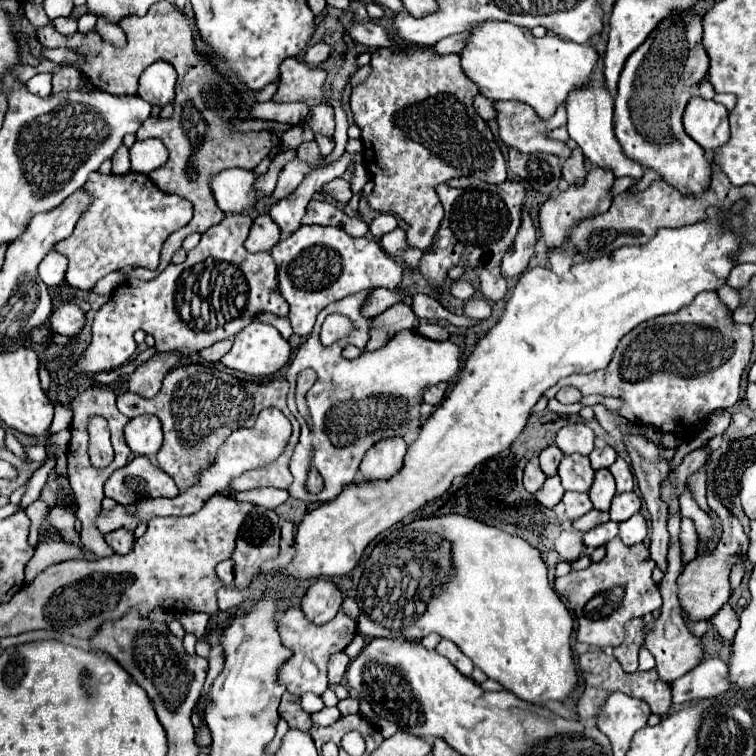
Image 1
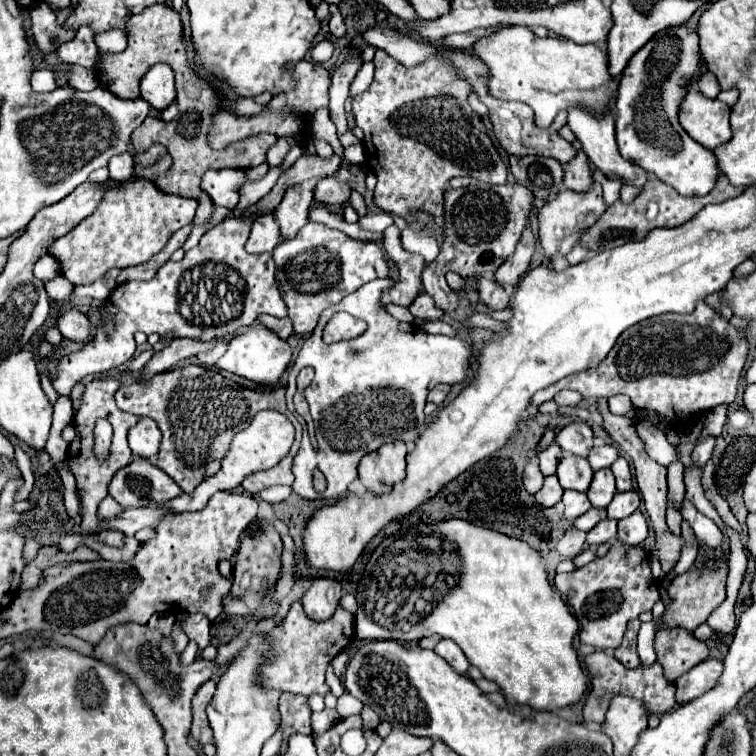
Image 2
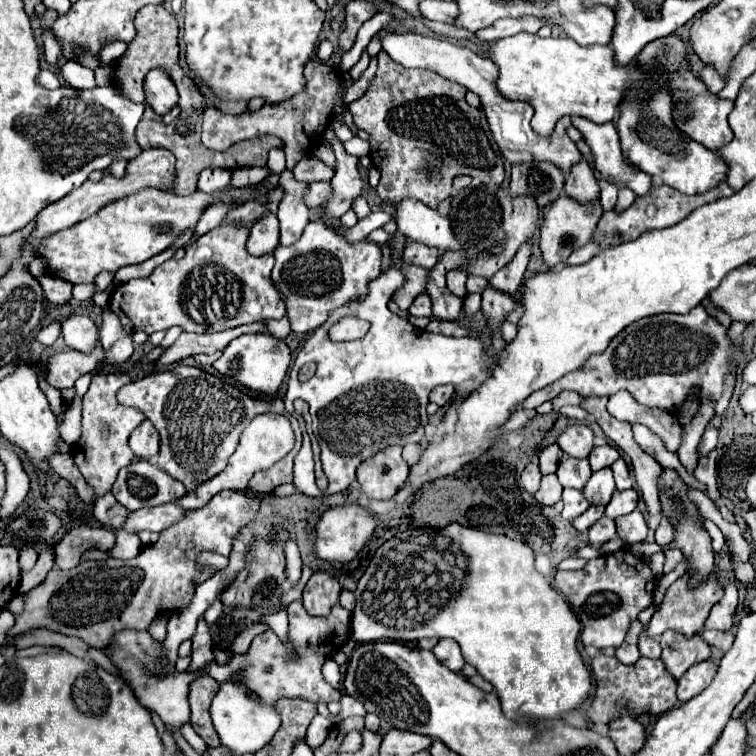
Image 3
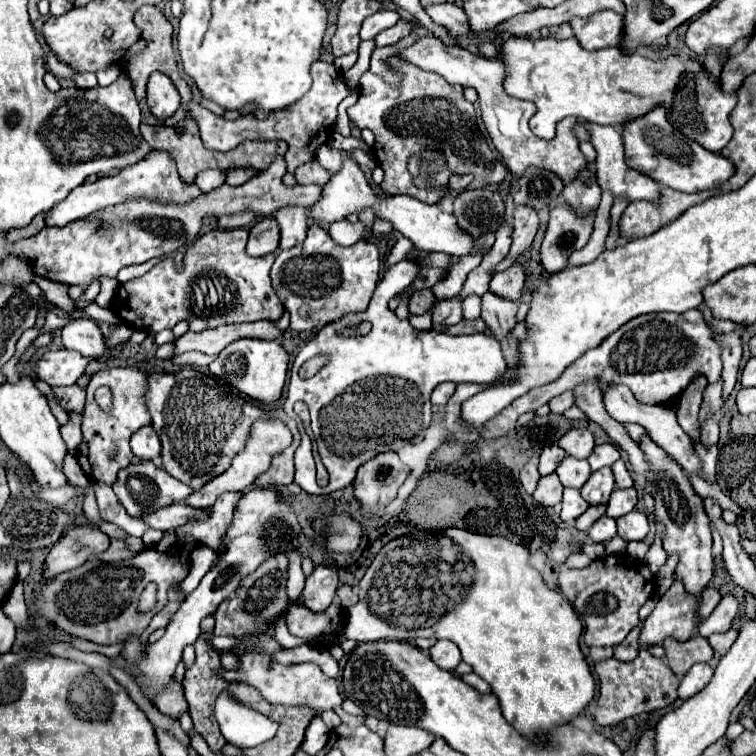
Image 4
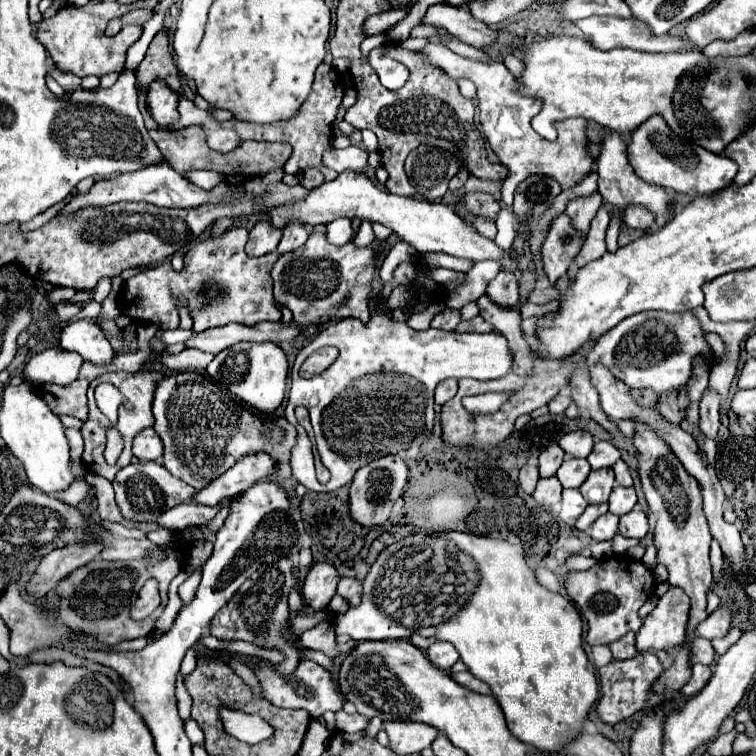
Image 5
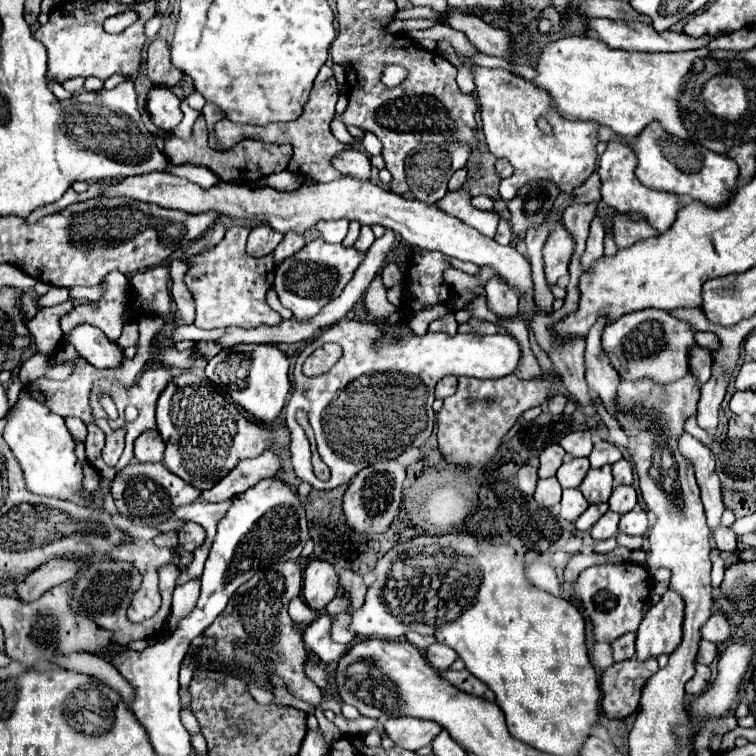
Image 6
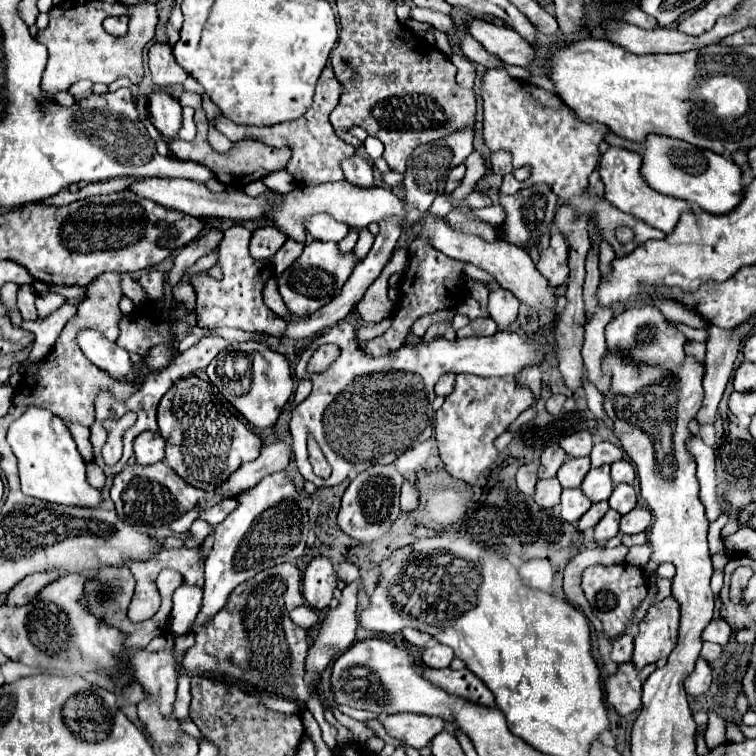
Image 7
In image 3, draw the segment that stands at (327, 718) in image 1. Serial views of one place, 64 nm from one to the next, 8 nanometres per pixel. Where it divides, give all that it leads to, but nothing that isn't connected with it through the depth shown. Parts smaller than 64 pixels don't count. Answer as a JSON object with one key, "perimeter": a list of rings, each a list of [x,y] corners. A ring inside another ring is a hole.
{"perimeter":[[[316,714],[310,722],[310,726],[308,726],[308,732],[306,732],[304,740],[306,740],[308,746],[312,746],[312,750],[316,750],[326,740],[328,732],[330,732],[330,722],[324,716]]]}

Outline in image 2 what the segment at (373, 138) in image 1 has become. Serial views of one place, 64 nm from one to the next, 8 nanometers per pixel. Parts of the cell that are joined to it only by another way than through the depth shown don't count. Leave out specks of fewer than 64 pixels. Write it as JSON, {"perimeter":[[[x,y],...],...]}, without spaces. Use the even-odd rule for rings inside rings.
{"perimeter":[[[377,49],[374,56],[376,74],[370,88],[352,100],[352,112],[356,126],[364,130],[366,146],[366,166],[376,174],[378,184],[374,190],[376,206],[384,212],[392,212],[408,220],[412,208],[422,208],[432,212],[442,220],[444,192],[450,188],[450,180],[456,176],[472,176],[488,184],[506,182],[506,166],[500,160],[492,140],[486,134],[486,128],[480,116],[470,108],[466,96],[472,92],[470,84],[458,76],[454,66],[440,58],[430,58],[428,62],[404,68],[400,62],[390,58],[384,50]],[[416,224],[402,230],[402,248],[412,254],[422,256],[426,264],[430,264],[430,260],[436,260],[438,256],[440,246],[434,240],[436,236],[430,236],[428,230],[424,232],[424,228],[416,228]]]}

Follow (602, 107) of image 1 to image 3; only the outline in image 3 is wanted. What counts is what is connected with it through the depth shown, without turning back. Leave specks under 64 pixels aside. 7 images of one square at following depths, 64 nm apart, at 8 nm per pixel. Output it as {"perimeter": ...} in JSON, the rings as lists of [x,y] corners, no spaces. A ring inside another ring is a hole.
{"perimeter":[[[572,118],[572,124],[582,132],[586,144],[592,148],[592,152],[594,152],[594,168],[600,172],[602,180],[614,184],[616,188],[630,188],[636,196],[646,196],[650,192],[652,178],[648,174],[644,174],[642,170],[638,170],[638,168],[624,162],[624,156],[622,156],[622,150],[620,150],[620,138],[618,138],[618,132],[616,132],[612,122],[608,122],[608,124],[592,124],[590,120],[584,120],[584,118]]]}

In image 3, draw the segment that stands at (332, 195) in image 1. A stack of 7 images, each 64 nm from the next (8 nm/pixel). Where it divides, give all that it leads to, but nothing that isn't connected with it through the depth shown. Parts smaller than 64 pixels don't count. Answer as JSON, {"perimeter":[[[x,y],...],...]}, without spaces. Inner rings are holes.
{"perimeter":[[[312,182],[304,196],[304,204],[308,204],[308,208],[320,208],[326,200],[330,200],[330,196],[332,188],[328,182]]]}

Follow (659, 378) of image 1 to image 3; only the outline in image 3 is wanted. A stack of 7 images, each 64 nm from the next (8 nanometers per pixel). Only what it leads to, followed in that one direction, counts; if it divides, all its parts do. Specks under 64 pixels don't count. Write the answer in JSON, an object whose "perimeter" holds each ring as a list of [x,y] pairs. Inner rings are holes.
{"perimeter":[[[696,306],[696,308],[692,308],[692,312],[680,314],[680,316],[676,316],[676,314],[648,316],[644,320],[636,320],[628,328],[624,328],[624,332],[620,332],[620,336],[616,336],[616,340],[612,340],[612,344],[608,344],[608,348],[604,352],[600,352],[600,356],[590,356],[588,364],[584,364],[584,368],[580,368],[580,372],[568,372],[568,376],[562,376],[556,384],[552,384],[552,388],[542,388],[542,390],[532,392],[532,396],[528,396],[528,400],[524,400],[524,404],[516,404],[512,414],[518,410],[538,408],[542,402],[552,400],[562,390],[574,390],[580,396],[590,396],[590,394],[612,396],[618,390],[628,390],[636,398],[636,402],[640,402],[644,406],[656,406],[656,408],[662,408],[668,412],[680,410],[688,392],[694,386],[700,388],[700,398],[718,400],[724,390],[724,374],[730,370],[730,366],[726,362],[730,348],[732,348],[732,342],[726,338],[726,328],[720,326],[718,322],[714,322],[702,306]]]}

